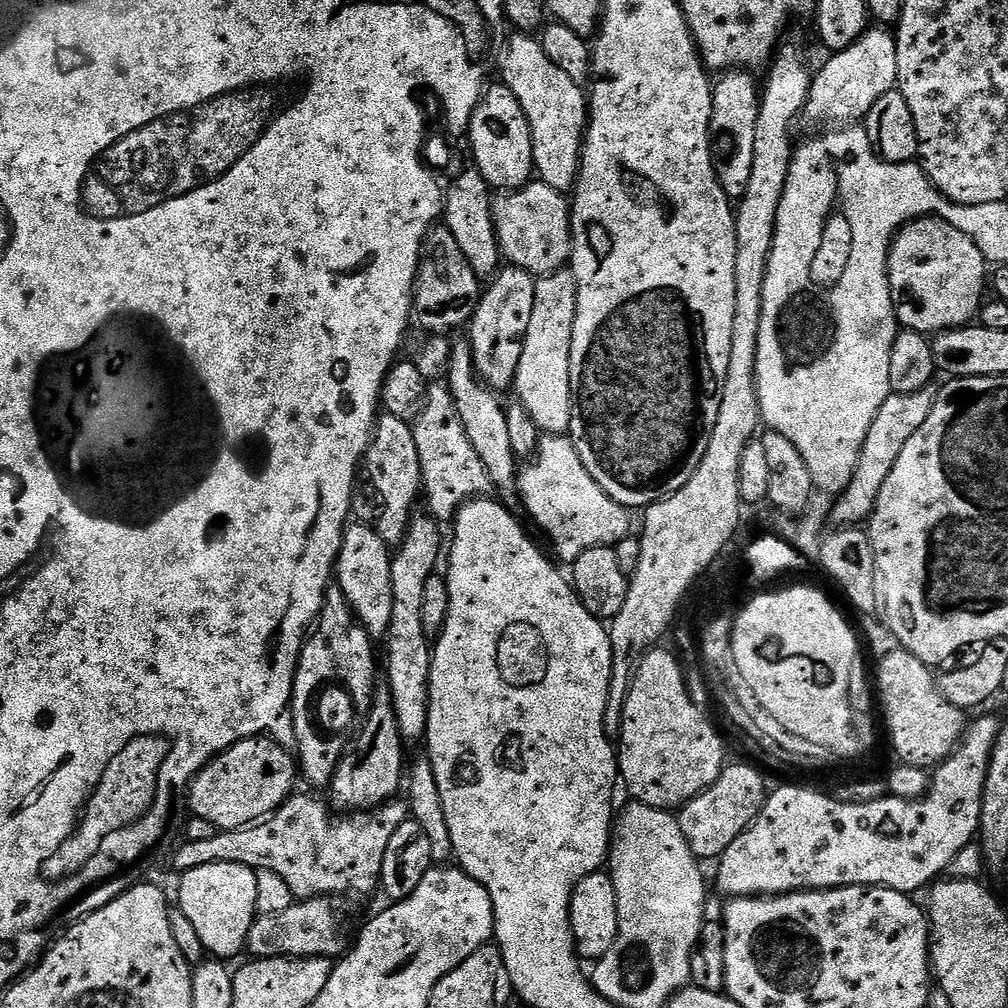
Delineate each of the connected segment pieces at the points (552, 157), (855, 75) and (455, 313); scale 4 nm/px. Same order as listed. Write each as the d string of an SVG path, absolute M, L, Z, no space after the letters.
M516 34L504 56L503 84L522 102L534 142L535 175L539 183L568 194L580 175L580 154L590 119L590 100L585 89L546 56L541 41L532 34Z
M869 27L848 49L831 55L822 70L815 73L802 113L803 123L820 124L826 116L854 124L864 119L874 103L897 85L897 44L895 35L885 27Z
M446 226L433 227L424 241L420 275L414 293L414 320L437 337L447 337L459 328L467 329L480 305L482 280L466 262L466 254L458 250L454 234Z

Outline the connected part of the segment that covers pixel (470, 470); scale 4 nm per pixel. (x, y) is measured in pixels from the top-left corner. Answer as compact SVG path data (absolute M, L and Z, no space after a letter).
M445 383L429 385L427 408L414 422L413 432L419 461L422 462L423 491L429 496L429 513L439 523L451 523L461 505L489 491L490 481L470 438L466 437L456 403Z

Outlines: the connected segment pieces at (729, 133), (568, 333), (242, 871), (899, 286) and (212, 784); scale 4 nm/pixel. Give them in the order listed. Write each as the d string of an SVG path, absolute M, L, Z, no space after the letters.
M728 70L719 81L715 81L712 89L712 160L716 164L716 177L720 180L722 190L728 199L739 202L746 194L746 186L750 183L750 173L754 167L754 126L758 126L761 93L758 91L758 80L748 70Z
M561 270L549 276L539 277L536 282L536 289L534 290L534 314L530 317L530 330L526 330L526 338L522 346L522 362L518 362L518 374L516 375L514 390L520 394L520 396L518 396L519 403L526 406L530 418L534 418L534 422L540 427L541 433L544 434L564 434L567 433L572 426L572 367L570 366L570 354L572 353L572 331L574 330L575 317L576 275L573 274L571 270Z
M218 862L198 866L198 870L183 873L180 879L178 907L190 918L198 938L202 938L205 953L216 958L236 956L248 947L248 935L257 918L258 882L256 872L241 864Z
M934 215L911 220L897 232L888 251L888 281L896 306L896 319L905 329L925 334L939 334L949 328L963 328L977 319L985 299L986 281L990 268L982 250L962 230L950 226L950 222L939 220Z
M263 735L240 740L209 760L188 785L186 795L192 807L191 815L226 832L246 828L271 816L288 801L295 789L292 787L296 784L296 776L298 780L298 764L293 753L275 738Z

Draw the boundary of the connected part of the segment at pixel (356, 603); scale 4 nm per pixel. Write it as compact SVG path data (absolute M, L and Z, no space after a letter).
M352 522L345 527L342 546L336 559L334 580L346 594L346 602L350 602L356 619L373 638L387 637L394 614L392 558L389 544L370 525Z

